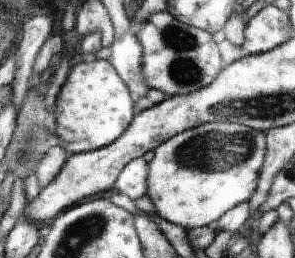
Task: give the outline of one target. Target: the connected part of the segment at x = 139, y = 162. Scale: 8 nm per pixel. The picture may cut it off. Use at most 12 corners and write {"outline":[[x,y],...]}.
{"outline":[[129,161],[116,192],[135,200],[147,192],[147,163]]}

